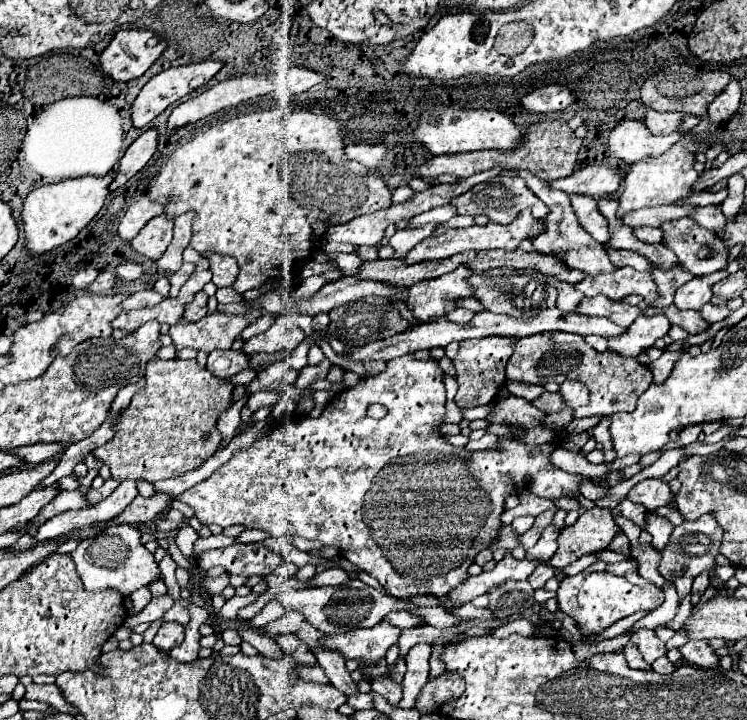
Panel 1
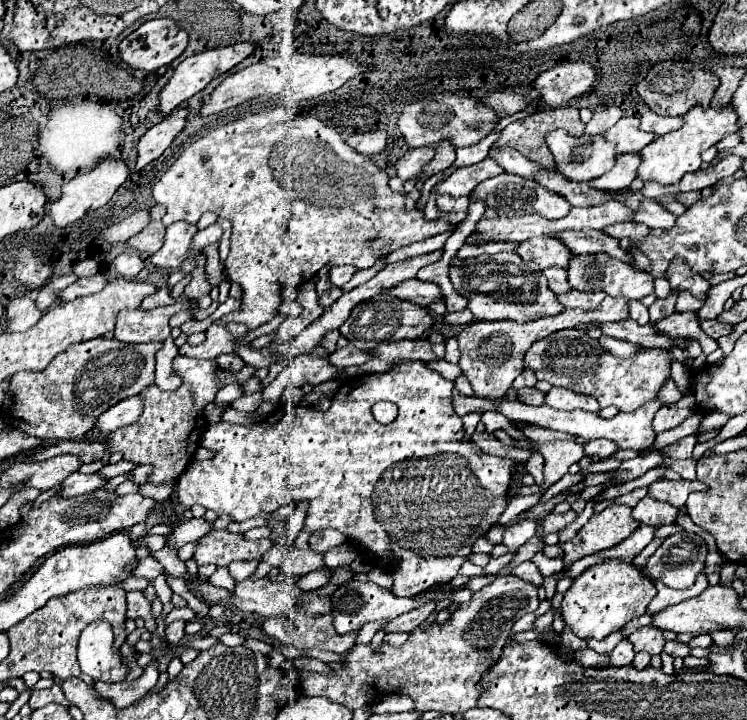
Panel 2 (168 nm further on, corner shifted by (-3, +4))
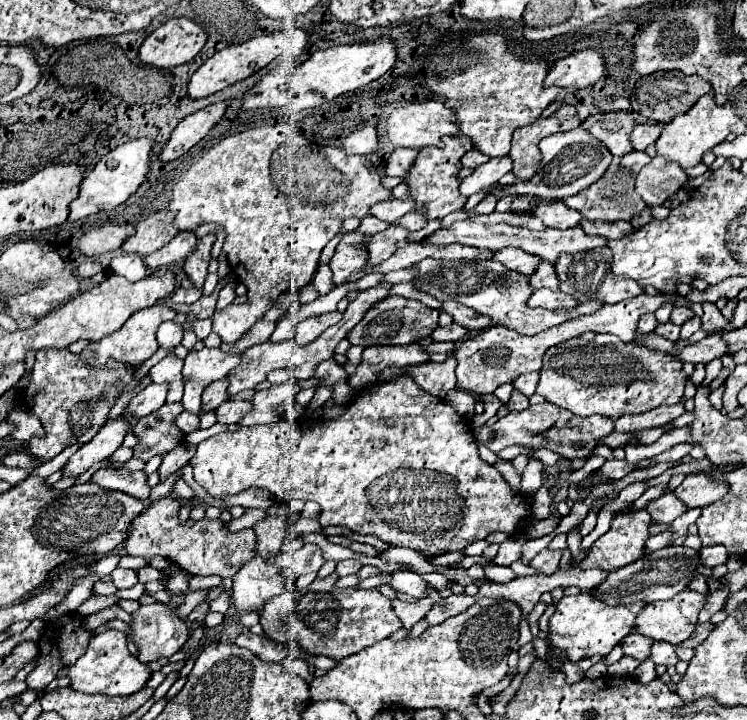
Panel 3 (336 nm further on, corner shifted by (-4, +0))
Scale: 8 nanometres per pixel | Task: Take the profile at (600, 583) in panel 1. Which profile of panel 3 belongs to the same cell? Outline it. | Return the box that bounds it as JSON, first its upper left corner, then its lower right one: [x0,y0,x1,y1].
[549,589,645,663]

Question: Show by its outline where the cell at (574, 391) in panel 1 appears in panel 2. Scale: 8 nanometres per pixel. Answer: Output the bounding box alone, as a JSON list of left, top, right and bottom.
[546,387,600,413]

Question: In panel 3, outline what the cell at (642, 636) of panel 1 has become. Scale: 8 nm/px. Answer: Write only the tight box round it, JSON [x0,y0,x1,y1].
[623,631,653,661]

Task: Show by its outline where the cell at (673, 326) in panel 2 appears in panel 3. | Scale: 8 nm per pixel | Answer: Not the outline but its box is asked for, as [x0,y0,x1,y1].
[681,315,701,339]

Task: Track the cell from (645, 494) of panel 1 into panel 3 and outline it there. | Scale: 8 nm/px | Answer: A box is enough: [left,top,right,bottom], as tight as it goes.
[673,473,729,509]

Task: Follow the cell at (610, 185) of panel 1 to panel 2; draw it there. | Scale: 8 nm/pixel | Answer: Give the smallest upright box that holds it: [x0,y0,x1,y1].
[590,153,640,191]

